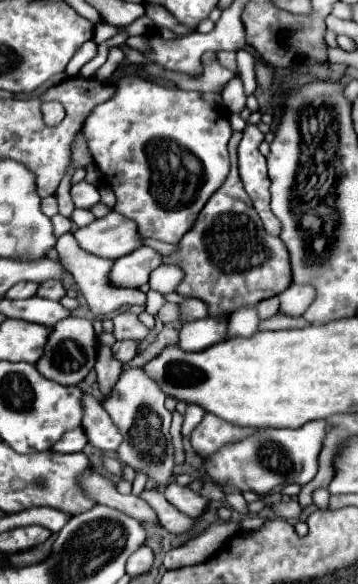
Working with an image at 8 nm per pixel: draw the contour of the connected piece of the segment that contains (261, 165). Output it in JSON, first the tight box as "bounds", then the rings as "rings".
{"bounds":[239,125,281,237],"rings":[[[257,125],[245,127],[243,139],[239,143],[239,173],[241,173],[241,181],[245,185],[245,191],[249,193],[253,207],[263,221],[265,231],[279,237],[281,235],[281,223],[277,221],[277,217],[273,217],[273,213],[269,209],[267,161],[259,153],[259,145],[261,145],[263,137],[265,135],[257,129]]]}

